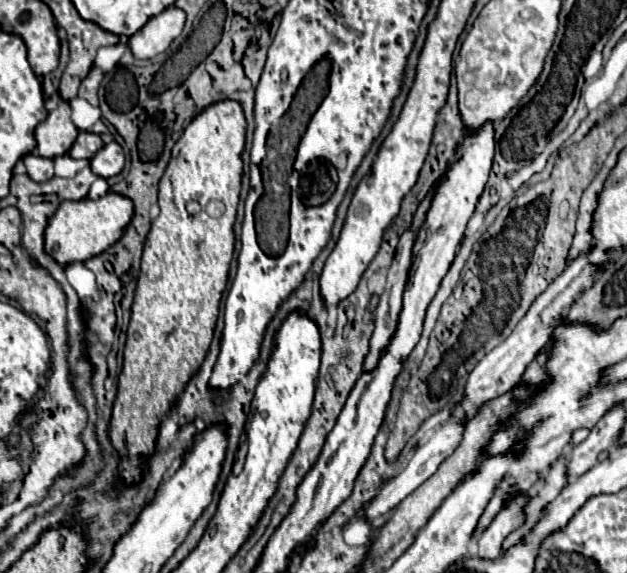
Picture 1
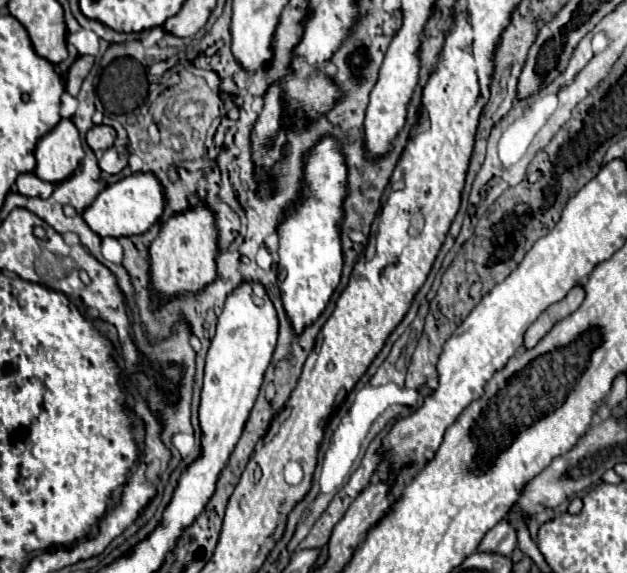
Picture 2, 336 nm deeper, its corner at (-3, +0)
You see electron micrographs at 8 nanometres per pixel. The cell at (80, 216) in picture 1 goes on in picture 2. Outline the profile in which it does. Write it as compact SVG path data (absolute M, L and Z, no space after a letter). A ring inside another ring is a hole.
M138 172L102 190L94 200L94 204L84 212L84 220L100 238L134 236L144 234L162 216L164 206L166 206L166 192L162 190L158 178L152 172Z

